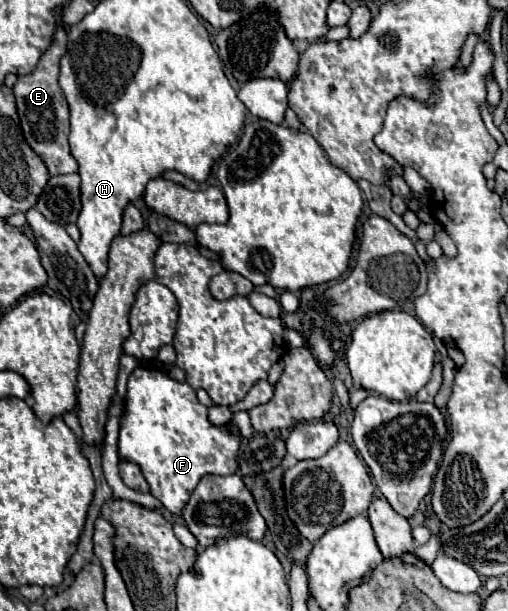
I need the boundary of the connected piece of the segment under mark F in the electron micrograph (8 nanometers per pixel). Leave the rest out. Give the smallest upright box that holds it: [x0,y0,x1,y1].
[119,366,241,516]

